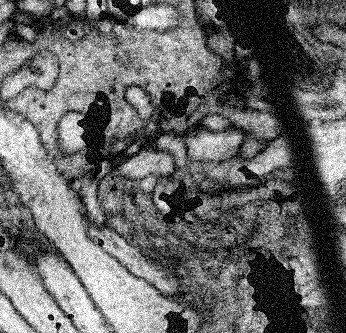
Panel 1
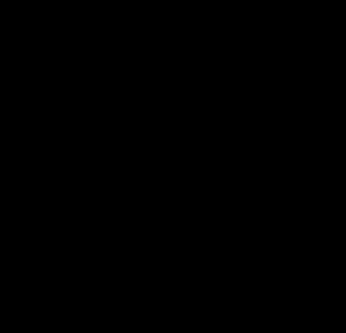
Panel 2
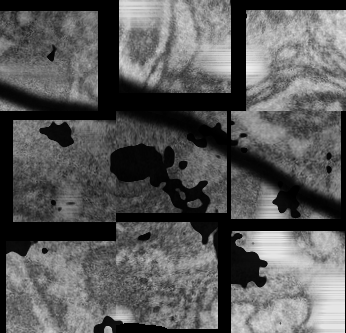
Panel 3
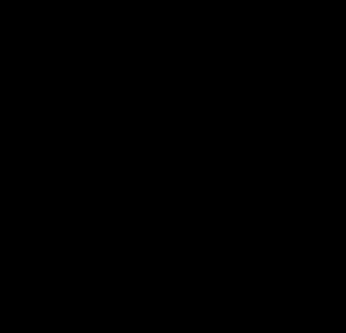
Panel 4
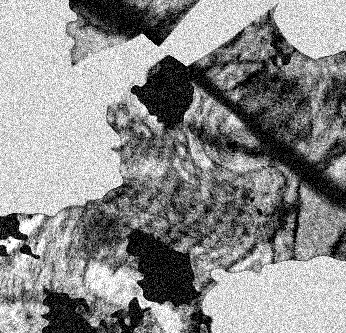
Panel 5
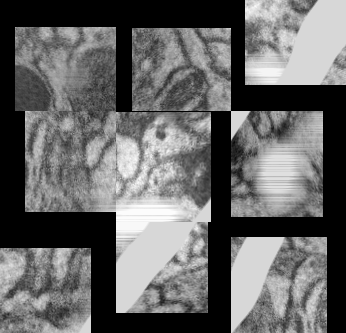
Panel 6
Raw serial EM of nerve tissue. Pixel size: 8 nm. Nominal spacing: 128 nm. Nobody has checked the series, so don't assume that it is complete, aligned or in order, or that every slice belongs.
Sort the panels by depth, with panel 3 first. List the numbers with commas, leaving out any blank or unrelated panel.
3, 5, 1, 6

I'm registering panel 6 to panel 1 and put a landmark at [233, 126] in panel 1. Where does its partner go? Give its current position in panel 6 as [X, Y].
[269, 17]

